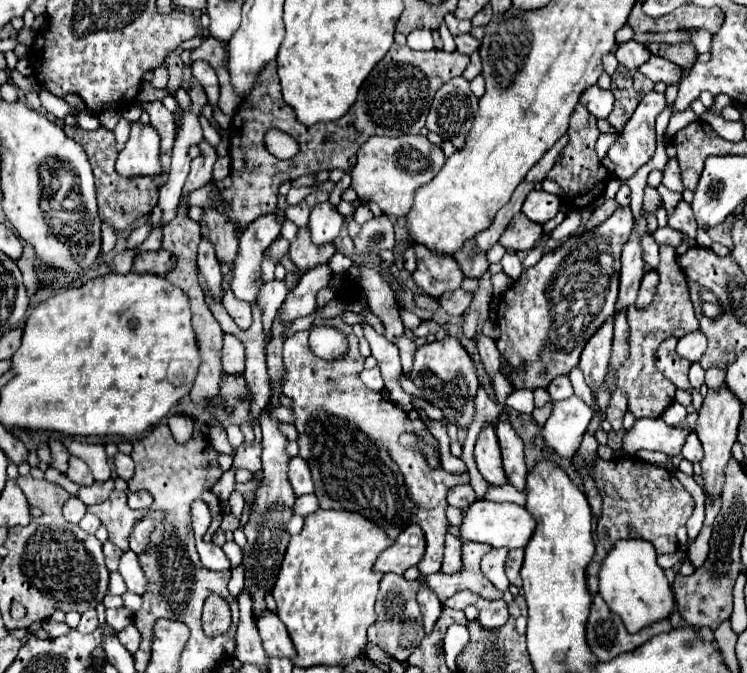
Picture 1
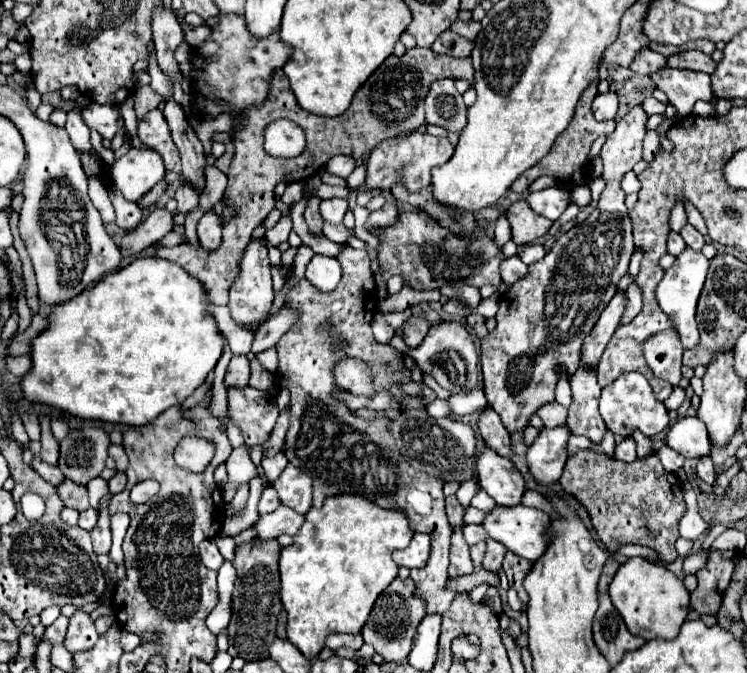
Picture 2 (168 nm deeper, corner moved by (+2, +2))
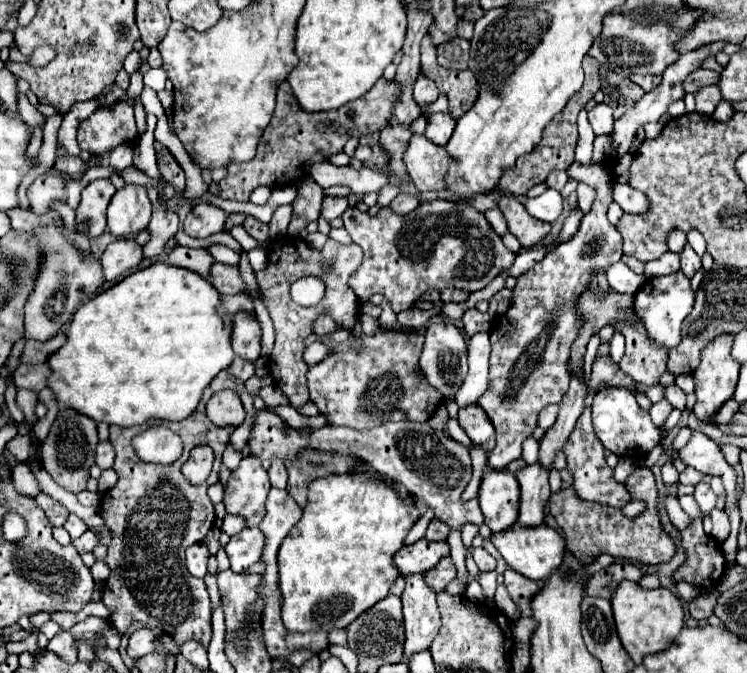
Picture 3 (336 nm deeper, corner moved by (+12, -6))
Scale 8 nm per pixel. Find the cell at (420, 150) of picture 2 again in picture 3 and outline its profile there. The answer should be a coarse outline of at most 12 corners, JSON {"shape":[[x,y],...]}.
{"shape":[[412,136],[406,170],[422,194],[444,192],[454,160],[444,146]]}

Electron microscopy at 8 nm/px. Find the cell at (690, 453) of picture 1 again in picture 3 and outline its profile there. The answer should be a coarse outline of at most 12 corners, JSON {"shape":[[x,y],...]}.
{"shape":[[698,484],[696,498],[702,514],[716,506],[716,494],[708,484]]}

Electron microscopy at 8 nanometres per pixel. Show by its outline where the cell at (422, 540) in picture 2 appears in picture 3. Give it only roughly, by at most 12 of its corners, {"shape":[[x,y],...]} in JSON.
{"shape":[[448,542],[404,546],[394,562],[398,570],[422,574],[442,556],[450,556]]}

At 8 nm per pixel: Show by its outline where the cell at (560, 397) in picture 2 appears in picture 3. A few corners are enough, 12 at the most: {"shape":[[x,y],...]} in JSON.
{"shape":[[549,405],[539,414],[538,426],[547,430],[557,419],[558,405]]}

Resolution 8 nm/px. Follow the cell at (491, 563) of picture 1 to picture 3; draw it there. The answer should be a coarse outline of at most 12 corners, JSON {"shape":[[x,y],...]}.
{"shape":[[474,548],[472,558],[480,572],[494,570],[496,558],[484,548]]}

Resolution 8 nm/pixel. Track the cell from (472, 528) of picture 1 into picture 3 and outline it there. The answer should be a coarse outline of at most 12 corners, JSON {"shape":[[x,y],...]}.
{"shape":[[518,528],[492,534],[512,570],[548,580],[566,548],[556,528]]}

